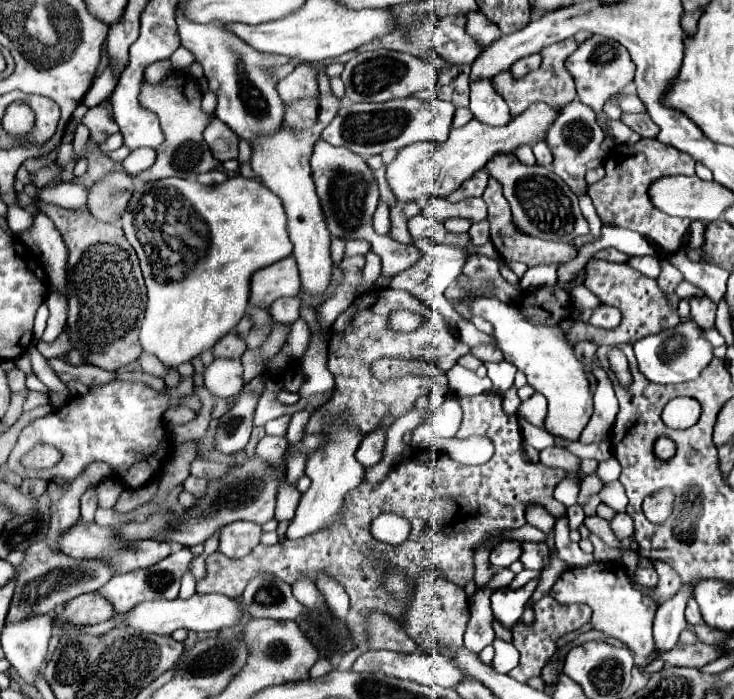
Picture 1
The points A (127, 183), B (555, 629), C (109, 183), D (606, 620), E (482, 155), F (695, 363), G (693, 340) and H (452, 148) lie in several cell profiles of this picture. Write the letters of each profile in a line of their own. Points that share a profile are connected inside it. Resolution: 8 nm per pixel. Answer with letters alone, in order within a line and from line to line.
A C
B
D
E H
F G

